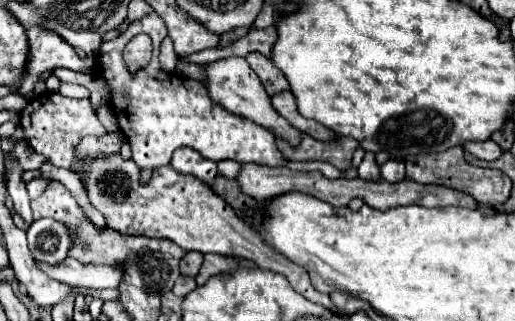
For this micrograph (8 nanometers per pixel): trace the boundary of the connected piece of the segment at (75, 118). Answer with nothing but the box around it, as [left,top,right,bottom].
[21,93,105,167]

